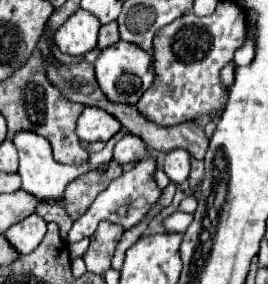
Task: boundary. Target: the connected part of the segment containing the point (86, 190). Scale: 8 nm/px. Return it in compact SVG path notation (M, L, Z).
M111 161L107 173L91 171L91 173L81 175L81 179L75 179L73 183L69 183L69 187L65 187L65 211L67 211L67 215L73 221L77 220L89 209L93 199L121 173L123 173L121 165Z

